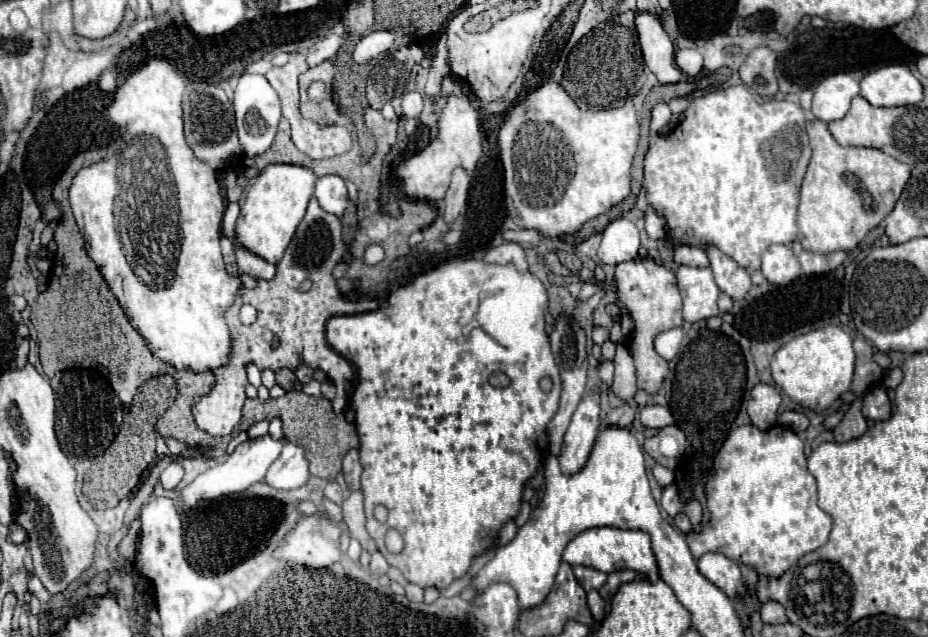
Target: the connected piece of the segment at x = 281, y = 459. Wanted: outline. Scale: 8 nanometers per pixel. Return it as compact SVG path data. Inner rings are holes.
M286 442L282 454L272 462L262 482L272 488L292 490L306 484L308 480L310 480L310 472L302 448Z

